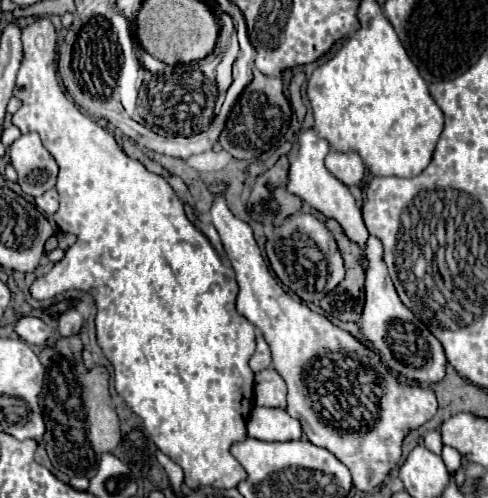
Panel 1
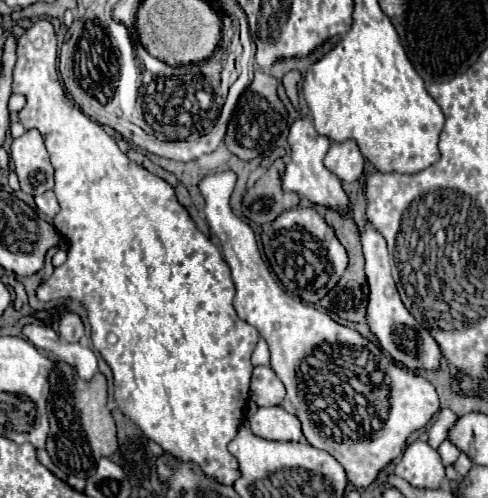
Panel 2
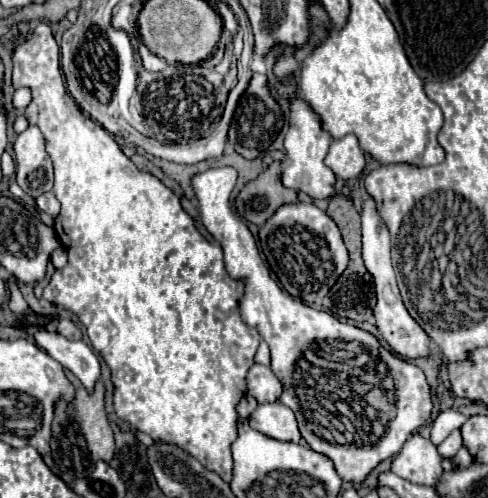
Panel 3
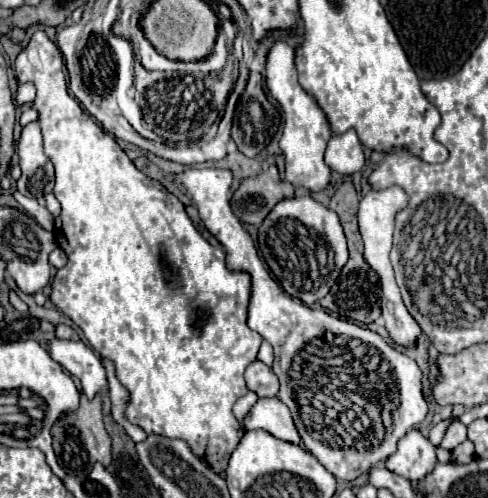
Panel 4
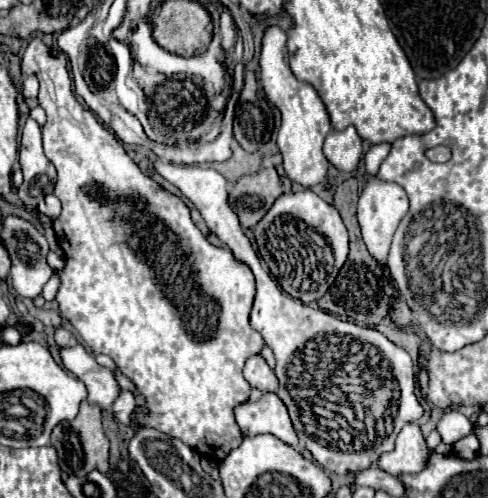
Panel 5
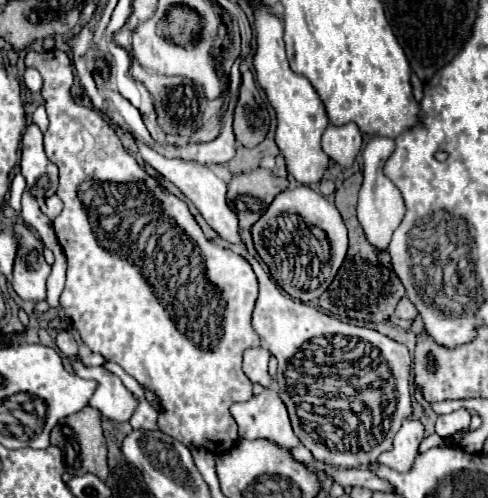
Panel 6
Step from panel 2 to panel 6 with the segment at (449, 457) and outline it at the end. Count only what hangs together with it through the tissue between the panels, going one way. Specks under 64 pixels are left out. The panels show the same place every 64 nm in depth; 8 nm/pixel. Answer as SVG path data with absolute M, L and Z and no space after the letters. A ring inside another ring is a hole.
M462 408L452 414L438 416L436 432L438 432L438 436L442 436L446 440L446 438L454 436L456 432L468 432L468 426L470 426L470 414L468 414L468 410Z

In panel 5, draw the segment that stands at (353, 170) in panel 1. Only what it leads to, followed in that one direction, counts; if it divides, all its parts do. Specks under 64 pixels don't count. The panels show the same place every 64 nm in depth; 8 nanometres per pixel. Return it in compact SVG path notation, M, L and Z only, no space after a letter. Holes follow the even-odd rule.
M348 126L346 130L330 132L324 140L324 156L342 172L356 170L362 158L362 140L356 134L356 128Z

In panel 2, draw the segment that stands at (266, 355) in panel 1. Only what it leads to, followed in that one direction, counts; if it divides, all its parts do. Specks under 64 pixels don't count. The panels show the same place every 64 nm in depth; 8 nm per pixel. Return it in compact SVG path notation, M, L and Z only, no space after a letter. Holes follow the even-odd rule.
M264 338L258 340L258 346L252 354L252 364L254 366L270 366L270 350L268 350L268 344Z

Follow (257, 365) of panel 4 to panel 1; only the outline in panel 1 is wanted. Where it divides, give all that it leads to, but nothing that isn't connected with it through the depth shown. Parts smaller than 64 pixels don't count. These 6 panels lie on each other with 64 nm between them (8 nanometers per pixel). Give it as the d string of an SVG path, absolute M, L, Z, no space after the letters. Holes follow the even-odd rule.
M266 368L256 374L254 380L254 402L256 406L286 408L286 384L274 368Z

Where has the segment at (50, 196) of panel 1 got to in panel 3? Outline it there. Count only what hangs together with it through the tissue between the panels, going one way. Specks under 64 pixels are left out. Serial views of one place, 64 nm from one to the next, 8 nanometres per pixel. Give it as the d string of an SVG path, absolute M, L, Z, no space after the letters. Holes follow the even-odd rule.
M46 192L44 196L40 196L40 198L36 198L36 204L38 204L38 208L42 210L42 212L46 212L46 214L50 214L50 216L58 216L58 212L60 212L60 202L56 200L56 196L54 196L54 192Z

